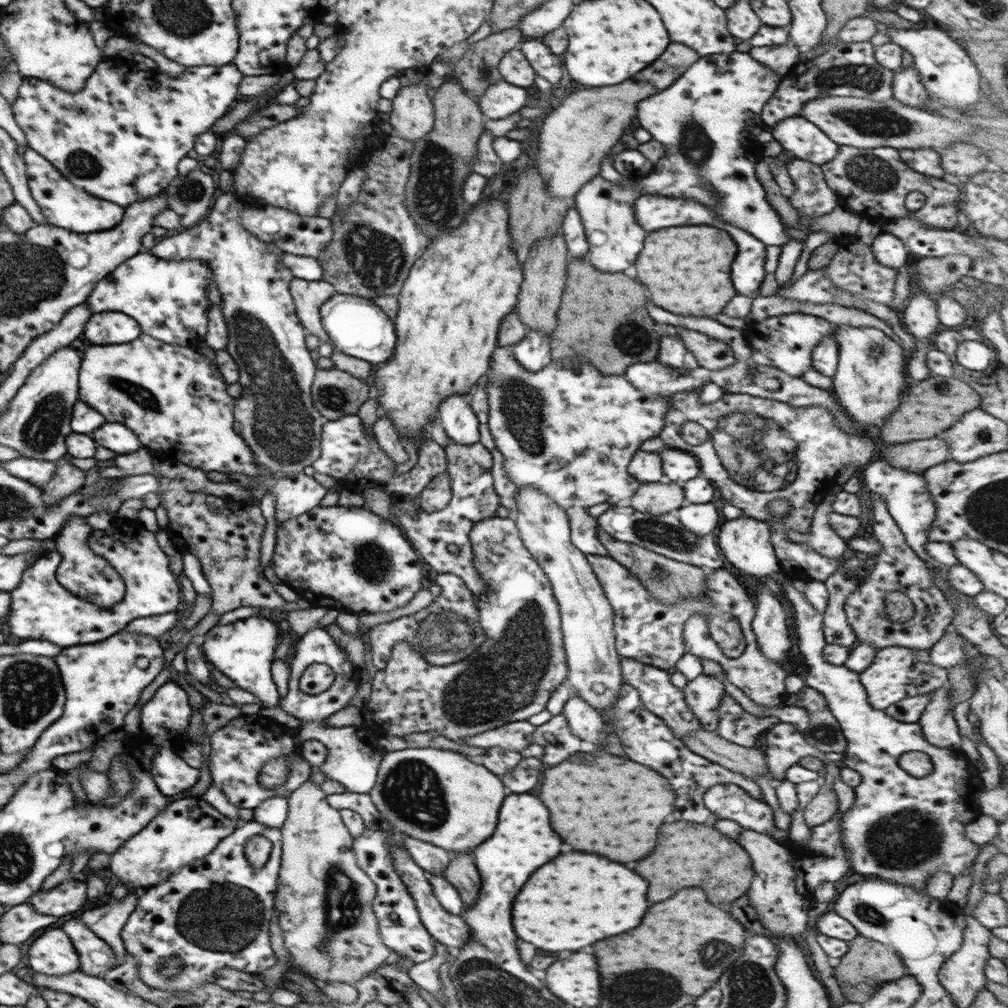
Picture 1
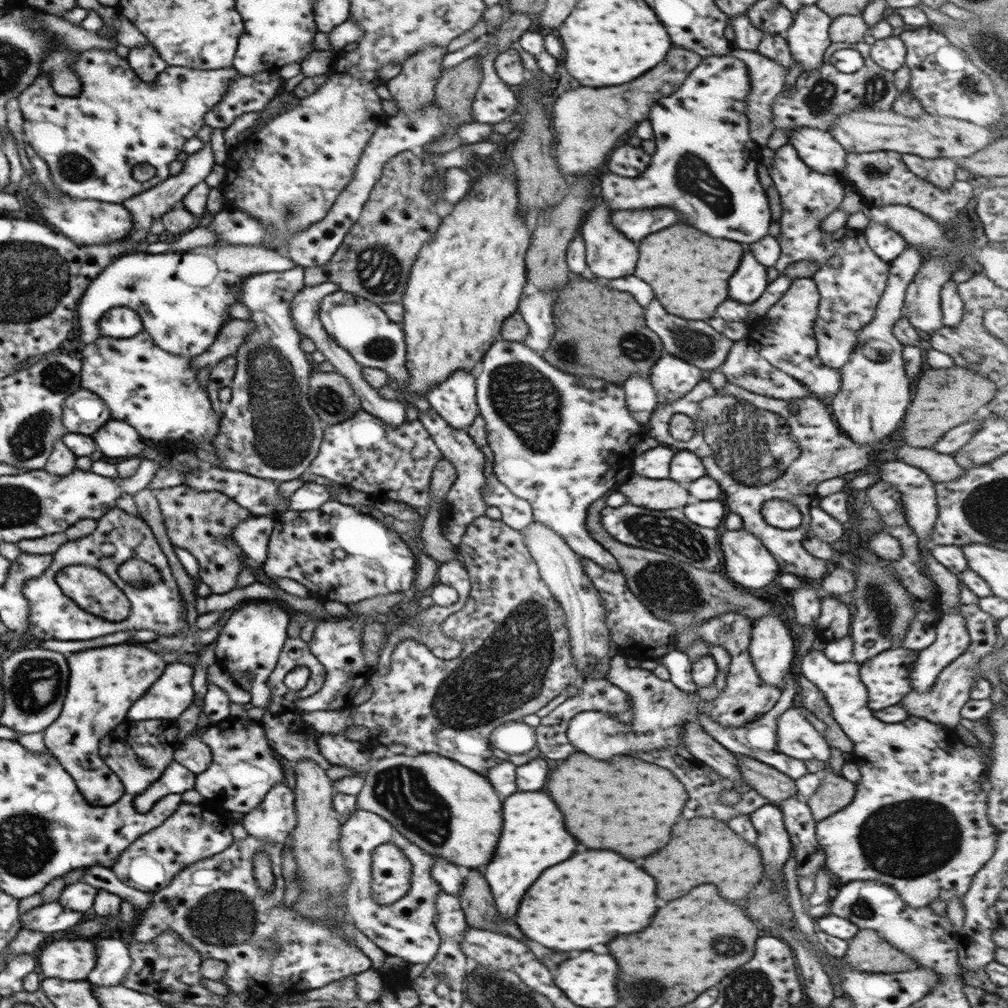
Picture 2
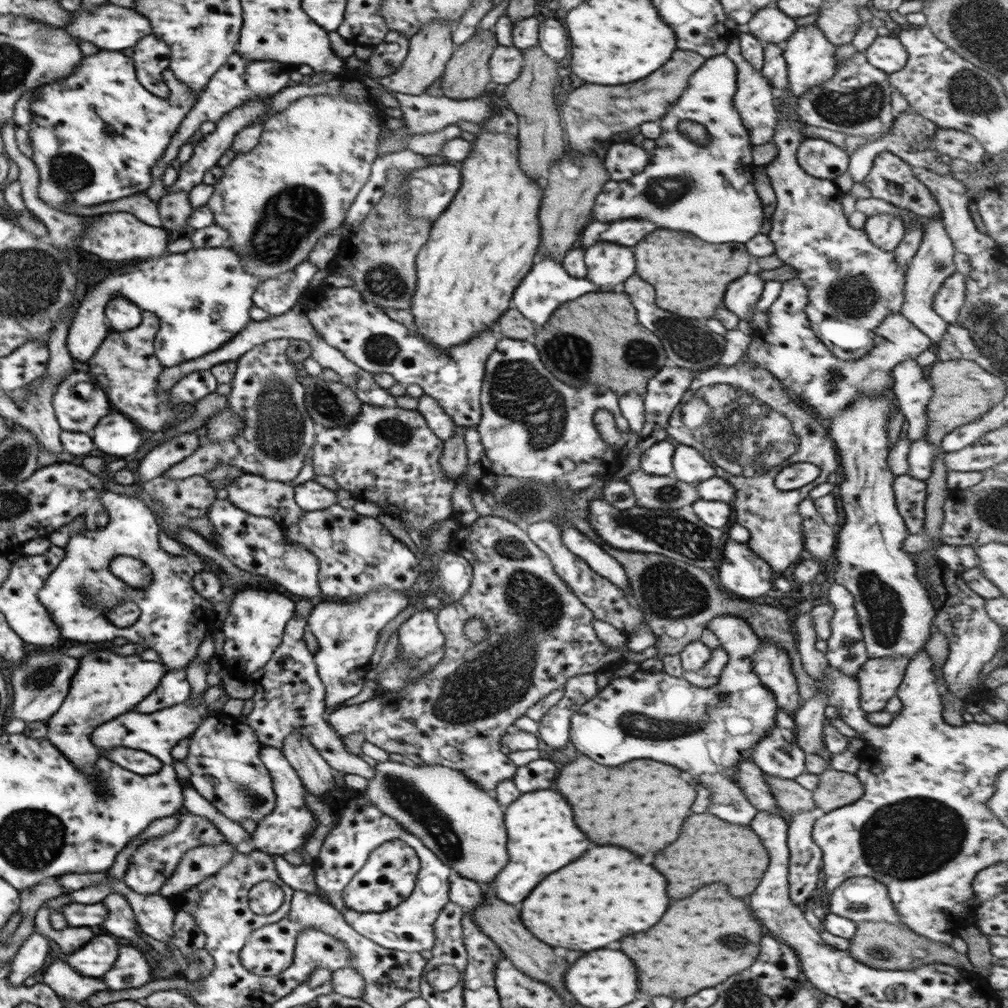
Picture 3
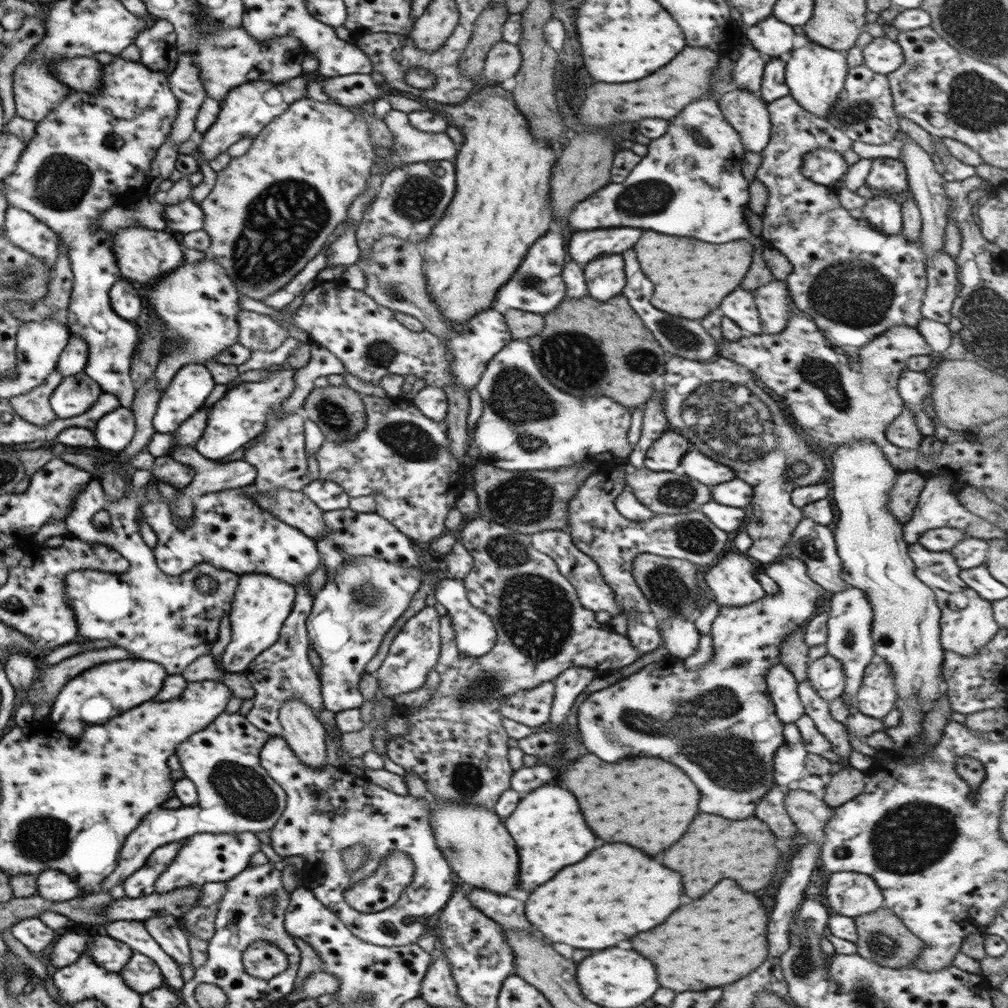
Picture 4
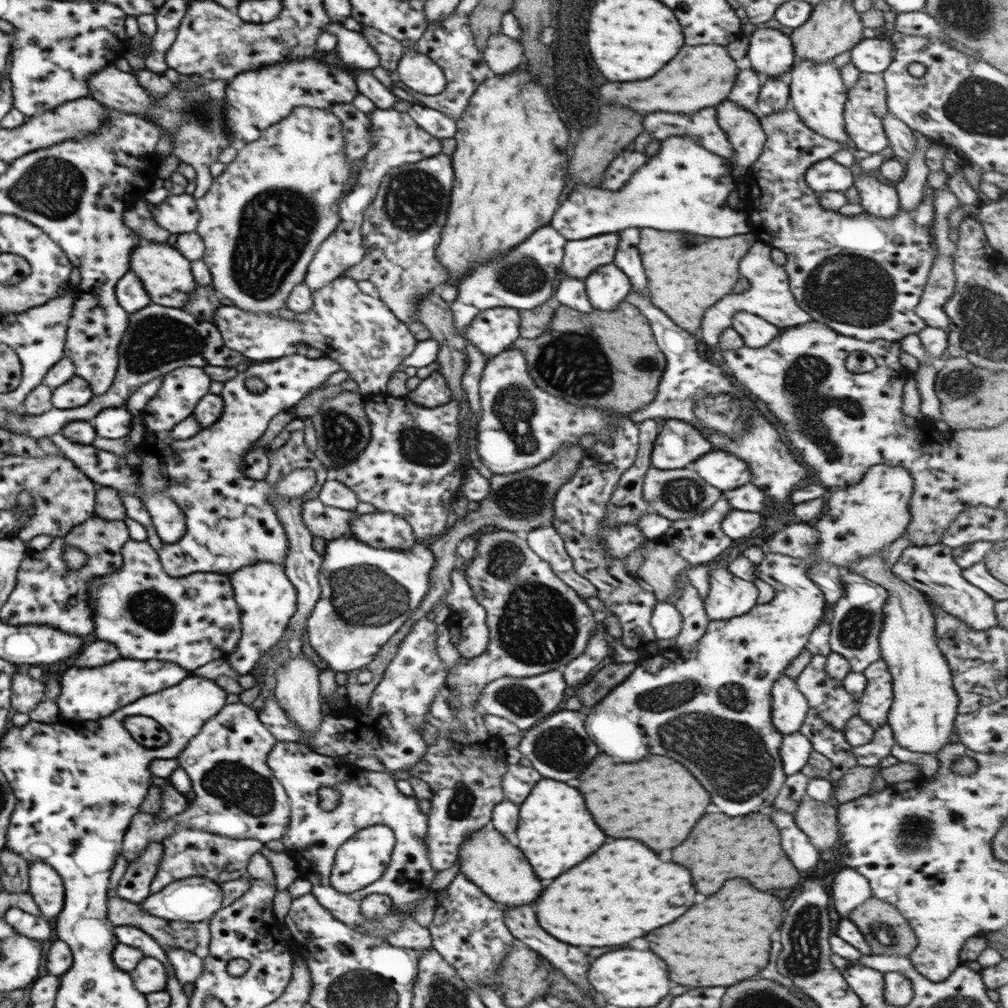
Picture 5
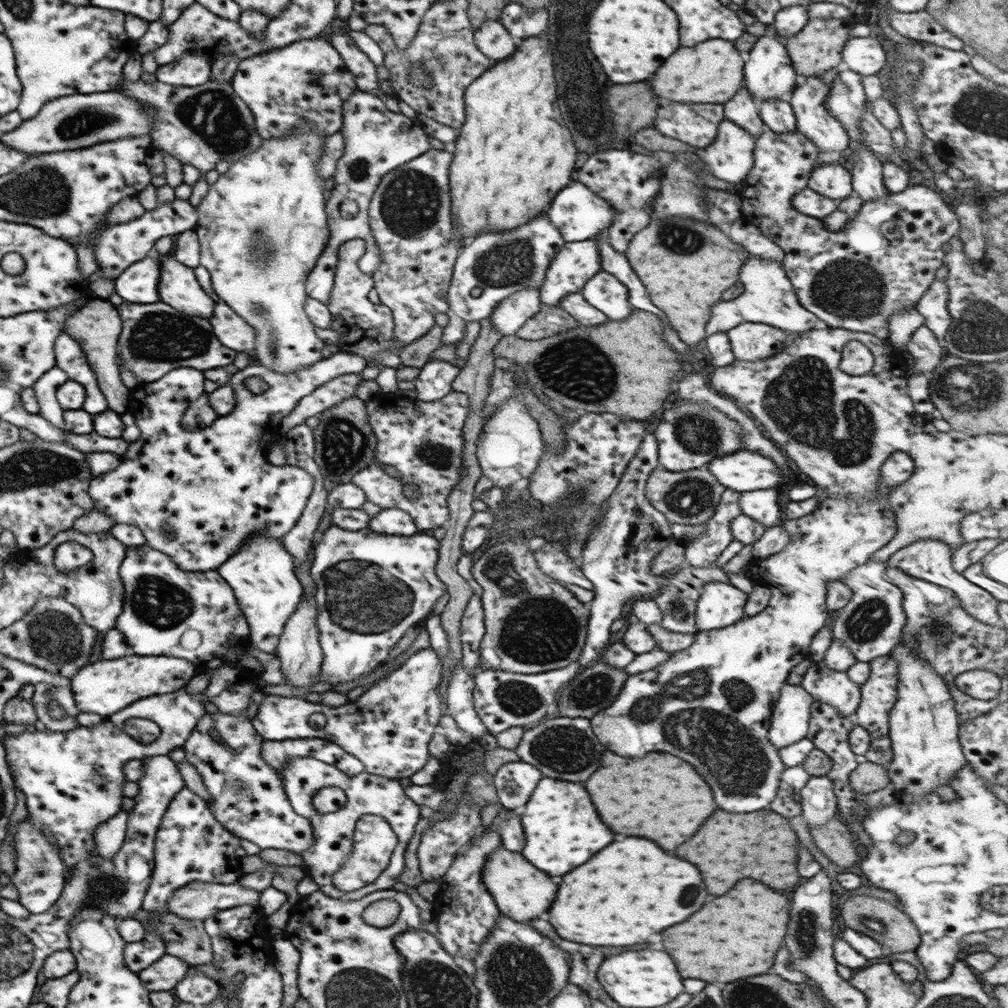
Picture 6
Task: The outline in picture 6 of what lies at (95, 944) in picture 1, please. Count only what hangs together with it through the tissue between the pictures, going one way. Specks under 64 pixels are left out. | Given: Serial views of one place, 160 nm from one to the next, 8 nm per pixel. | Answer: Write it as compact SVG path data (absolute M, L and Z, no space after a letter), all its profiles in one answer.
M165 954L154 964L139 971L137 977L142 988L147 992L165 992L175 987L175 984L187 973L187 964L175 956Z

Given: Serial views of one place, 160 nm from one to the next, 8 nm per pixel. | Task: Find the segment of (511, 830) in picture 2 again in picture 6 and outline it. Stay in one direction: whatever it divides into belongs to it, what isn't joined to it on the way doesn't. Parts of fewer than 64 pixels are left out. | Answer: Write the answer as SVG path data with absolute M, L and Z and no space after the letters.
M542 776L523 806L519 810L525 834L525 848L521 854L537 870L549 876L561 876L573 870L613 840L613 832L599 820L589 794L577 784Z

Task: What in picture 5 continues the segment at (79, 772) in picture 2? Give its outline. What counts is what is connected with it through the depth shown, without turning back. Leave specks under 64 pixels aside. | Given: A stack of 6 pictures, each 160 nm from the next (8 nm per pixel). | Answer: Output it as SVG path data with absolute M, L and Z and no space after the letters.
M119 658L99 668L69 668L60 677L56 707L63 720L69 722L97 720L109 716L117 708L181 682L189 672L174 662L160 660L125 660Z

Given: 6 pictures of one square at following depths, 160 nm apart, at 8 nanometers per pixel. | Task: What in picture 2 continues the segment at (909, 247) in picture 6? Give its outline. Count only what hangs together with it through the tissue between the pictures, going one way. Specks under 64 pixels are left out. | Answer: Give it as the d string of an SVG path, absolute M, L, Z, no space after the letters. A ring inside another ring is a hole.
M789 143L774 152L768 173L781 207L781 216L777 220L780 229L775 237L780 254L774 267L781 274L788 264L795 261L812 260L818 264L818 269L811 276L819 295L817 318L812 328L817 343L817 356L825 366L838 369L854 351L856 333L873 320L875 306L885 288L888 261L875 256L860 231L846 226L832 233L821 230L821 221L838 208L846 191L837 176L824 176L811 170ZM832 256L841 260L841 265L835 269L825 264Z

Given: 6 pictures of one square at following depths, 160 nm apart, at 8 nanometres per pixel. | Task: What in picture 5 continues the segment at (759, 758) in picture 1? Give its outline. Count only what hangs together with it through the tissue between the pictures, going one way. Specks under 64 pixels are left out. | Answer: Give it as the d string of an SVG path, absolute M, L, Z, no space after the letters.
M804 796L793 814L794 823L818 850L829 850L838 839L836 808Z

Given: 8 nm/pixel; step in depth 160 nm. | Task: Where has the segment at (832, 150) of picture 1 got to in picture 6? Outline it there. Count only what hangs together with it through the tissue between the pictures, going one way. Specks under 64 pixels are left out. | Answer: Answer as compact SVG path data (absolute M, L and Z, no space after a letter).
M839 163L825 164L812 169L806 186L825 198L837 201L847 198L852 193L850 173Z

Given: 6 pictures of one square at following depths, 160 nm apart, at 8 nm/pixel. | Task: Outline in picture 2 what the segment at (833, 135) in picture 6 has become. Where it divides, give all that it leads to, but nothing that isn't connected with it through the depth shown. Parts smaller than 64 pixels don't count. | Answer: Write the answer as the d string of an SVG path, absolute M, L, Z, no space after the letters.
M805 5L793 14L790 28L783 33L792 60L800 64L800 70L813 70L822 63L823 53L830 46L828 28L831 19L816 5Z

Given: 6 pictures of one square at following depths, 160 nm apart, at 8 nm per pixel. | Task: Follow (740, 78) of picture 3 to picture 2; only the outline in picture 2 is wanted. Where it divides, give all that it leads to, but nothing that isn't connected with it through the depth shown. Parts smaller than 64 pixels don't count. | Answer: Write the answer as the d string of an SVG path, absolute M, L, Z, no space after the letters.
M732 48L728 52L729 55L743 61L747 69L750 92L747 93L747 120L748 133L753 142L756 142L762 148L765 147L769 135L773 132L774 124L771 119L771 103L774 98L784 88L784 76L787 68L783 68L774 60L769 60L766 56L758 52L751 52L748 50L741 50L739 48Z

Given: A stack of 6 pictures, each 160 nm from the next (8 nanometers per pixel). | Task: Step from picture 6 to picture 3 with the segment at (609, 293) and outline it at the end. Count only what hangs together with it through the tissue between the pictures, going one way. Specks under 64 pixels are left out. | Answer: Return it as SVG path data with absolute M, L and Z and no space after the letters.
M599 242L584 250L587 280L598 290L611 291L616 284L629 278L633 270L633 254L629 248L611 242Z

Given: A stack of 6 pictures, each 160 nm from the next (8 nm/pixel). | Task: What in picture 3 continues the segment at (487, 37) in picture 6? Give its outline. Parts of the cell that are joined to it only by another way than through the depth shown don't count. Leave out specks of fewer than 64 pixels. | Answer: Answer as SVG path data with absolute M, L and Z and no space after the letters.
M498 45L488 60L491 87L512 83L522 67L522 50L513 46Z

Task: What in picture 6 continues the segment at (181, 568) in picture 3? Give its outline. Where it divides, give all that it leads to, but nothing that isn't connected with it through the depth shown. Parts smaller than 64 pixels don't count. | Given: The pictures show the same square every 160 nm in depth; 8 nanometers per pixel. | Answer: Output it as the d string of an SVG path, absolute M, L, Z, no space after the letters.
M144 543L138 547L126 547L126 551L123 560L120 562L118 568L118 578L123 586L123 599L122 611L115 619L115 630L118 630L123 634L124 641L129 649L133 650L133 654L139 654L139 656L174 656L175 658L182 658L194 664L198 670L214 669L220 664L235 662L243 655L247 650L247 640L249 627L246 623L245 617L239 609L239 605L232 595L231 588L221 579L217 570L205 571L205 572L187 572L175 567L172 560L164 555L162 552L154 550L149 545Z

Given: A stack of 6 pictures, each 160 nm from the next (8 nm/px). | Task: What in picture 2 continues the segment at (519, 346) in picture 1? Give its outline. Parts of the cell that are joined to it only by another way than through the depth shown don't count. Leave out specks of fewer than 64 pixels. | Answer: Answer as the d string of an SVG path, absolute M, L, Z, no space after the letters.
M537 290L533 294L525 298L521 298L517 308L518 313L521 315L523 322L528 328L528 336L522 343L528 346L535 354L541 353L547 348L551 336L553 336L554 317L551 318L551 310L549 304L553 300L553 296L557 296L559 290L553 292Z

